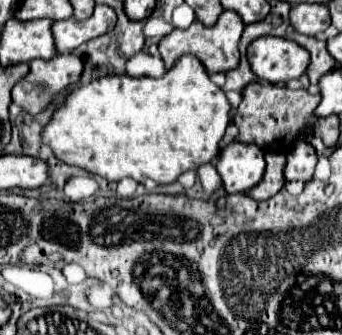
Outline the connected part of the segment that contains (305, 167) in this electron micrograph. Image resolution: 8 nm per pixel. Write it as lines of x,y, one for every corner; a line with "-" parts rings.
298,140
294,150
288,154
288,162
284,168
284,176
288,182
292,180
302,180
310,182
314,176
314,168
318,162
318,154
310,142

